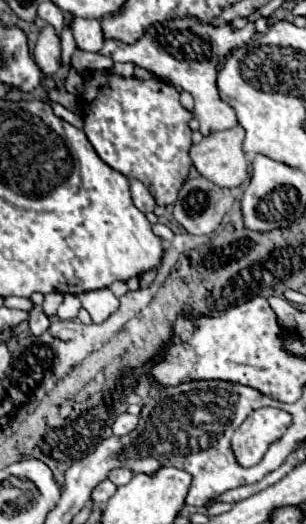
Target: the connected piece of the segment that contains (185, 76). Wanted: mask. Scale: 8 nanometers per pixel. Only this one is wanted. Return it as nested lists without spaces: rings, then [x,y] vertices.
[[[180,17],[148,27],[144,35],[136,41],[136,45],[128,45],[122,41],[108,41],[104,43],[100,53],[110,55],[114,61],[122,63],[132,61],[138,67],[152,71],[166,83],[188,91],[194,97],[194,117],[198,119],[199,131],[202,135],[208,135],[214,131],[230,129],[238,123],[234,109],[228,103],[224,103],[218,95],[216,73],[220,59],[226,57],[238,45],[244,45],[248,37],[252,37],[252,31],[246,29],[238,31],[230,23],[216,27],[212,23],[200,23],[194,17]]]

